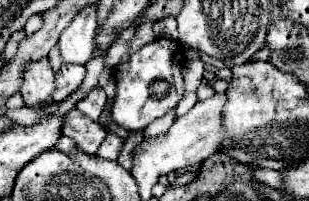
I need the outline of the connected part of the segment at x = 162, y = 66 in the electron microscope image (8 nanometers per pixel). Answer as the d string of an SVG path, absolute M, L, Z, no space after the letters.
M157 38L145 44L139 52L131 54L129 62L123 62L115 70L117 96L113 104L113 122L121 128L135 132L145 130L153 120L165 116L183 98L183 74L181 74L183 48L169 38Z

